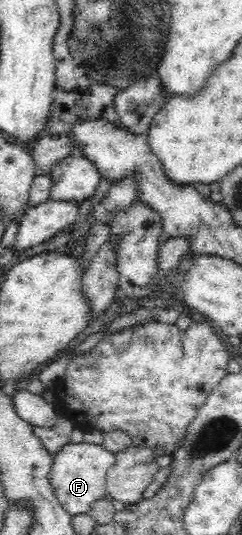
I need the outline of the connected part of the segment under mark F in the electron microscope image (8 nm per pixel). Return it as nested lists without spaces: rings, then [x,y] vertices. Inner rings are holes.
[[[67,443],[53,454],[53,464],[49,472],[49,485],[53,488],[56,500],[72,517],[85,514],[96,501],[105,499],[106,473],[115,462],[115,454],[103,445]]]

